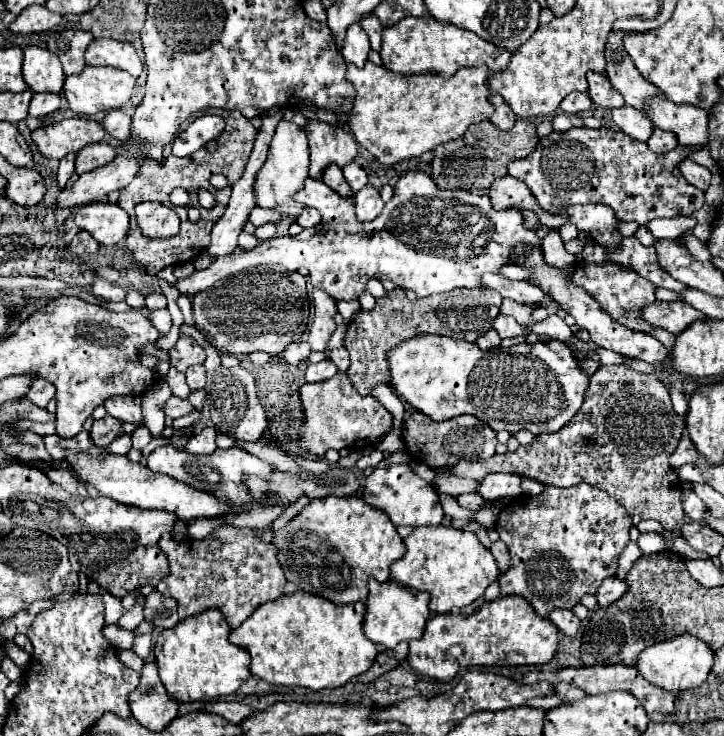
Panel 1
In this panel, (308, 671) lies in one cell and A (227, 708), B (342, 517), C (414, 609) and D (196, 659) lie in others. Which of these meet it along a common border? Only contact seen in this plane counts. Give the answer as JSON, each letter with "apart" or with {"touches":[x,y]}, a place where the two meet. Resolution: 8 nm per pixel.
{"A":"apart","B":{"touches":[329,599]},"C":{"touches":[363,630]},"D":{"touches":[244,648]}}

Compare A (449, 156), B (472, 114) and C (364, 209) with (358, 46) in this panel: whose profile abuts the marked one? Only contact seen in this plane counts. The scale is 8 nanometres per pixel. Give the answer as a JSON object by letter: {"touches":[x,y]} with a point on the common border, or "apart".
{"A":"apart","B":{"touches":[356,65]},"C":"apart"}

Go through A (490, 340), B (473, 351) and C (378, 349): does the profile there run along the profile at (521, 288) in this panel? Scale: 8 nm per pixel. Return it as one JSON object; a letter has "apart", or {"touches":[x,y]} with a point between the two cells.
{"A":"apart","B":"apart","C":{"touches":[494,290]}}

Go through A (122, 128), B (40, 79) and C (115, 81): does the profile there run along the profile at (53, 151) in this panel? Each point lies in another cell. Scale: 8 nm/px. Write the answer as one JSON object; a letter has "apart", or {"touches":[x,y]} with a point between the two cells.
{"A":{"touches":[103,128]},"B":"apart","C":{"touches":[82,116]}}

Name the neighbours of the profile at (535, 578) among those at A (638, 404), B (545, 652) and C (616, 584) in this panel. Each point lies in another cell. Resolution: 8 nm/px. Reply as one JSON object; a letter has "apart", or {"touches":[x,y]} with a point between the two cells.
{"A":{"touches":[599,489]},"B":{"touches":[528,602]},"C":{"touches":[602,581]}}

